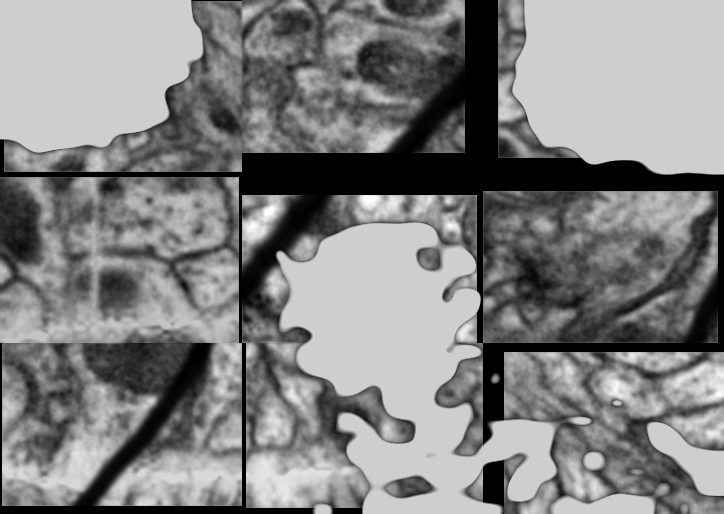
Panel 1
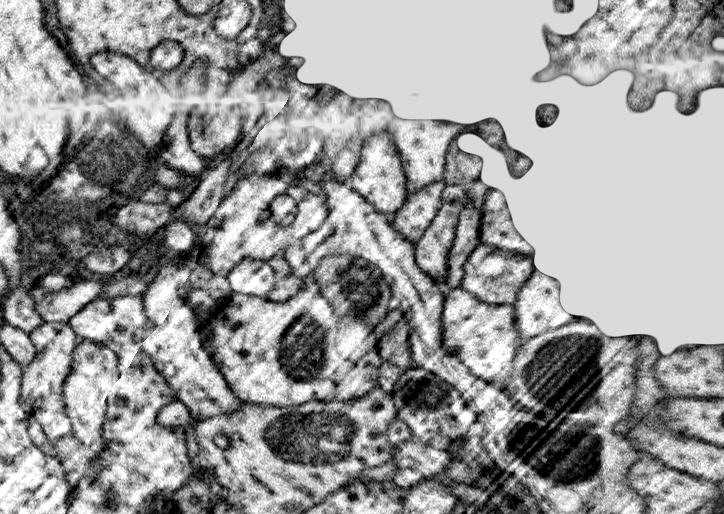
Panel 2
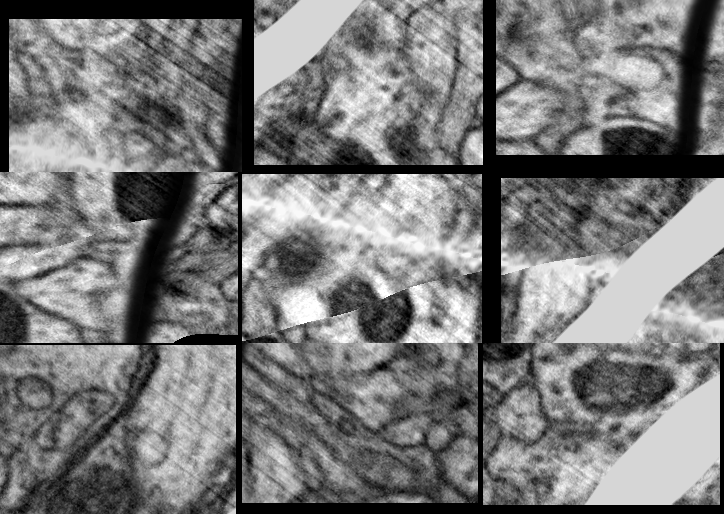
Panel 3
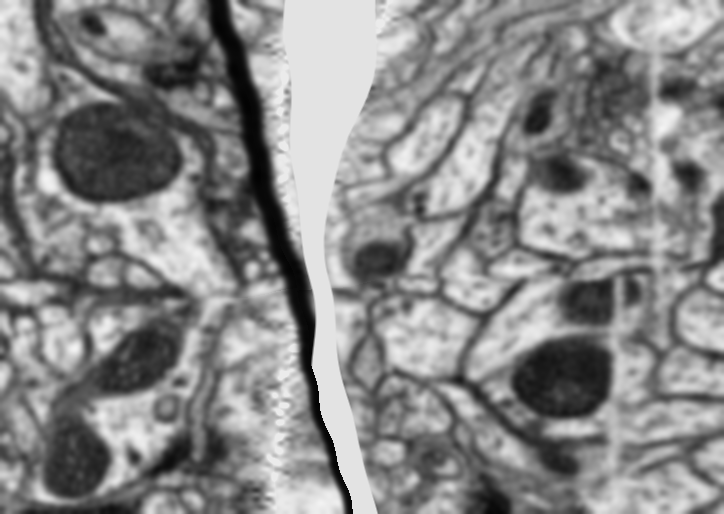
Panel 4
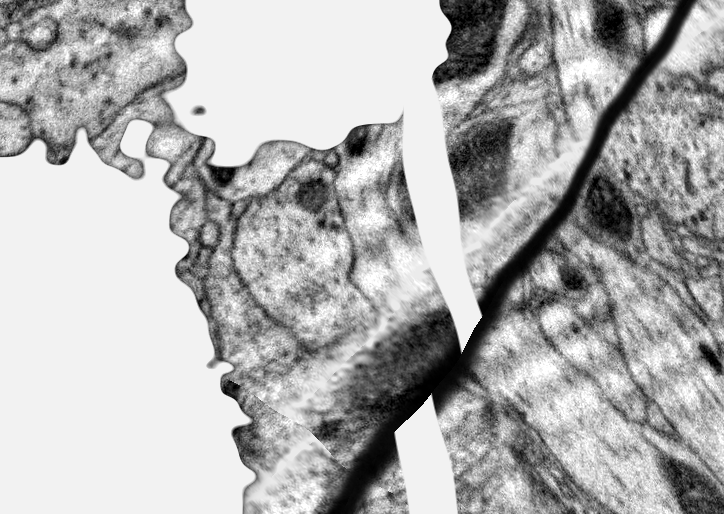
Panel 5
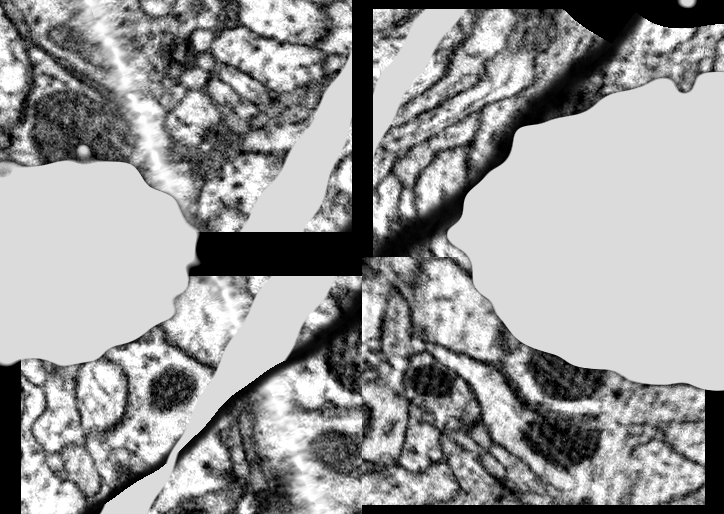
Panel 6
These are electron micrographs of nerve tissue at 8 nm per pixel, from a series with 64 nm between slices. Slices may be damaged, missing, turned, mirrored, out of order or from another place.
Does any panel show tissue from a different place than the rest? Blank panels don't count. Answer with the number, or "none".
5

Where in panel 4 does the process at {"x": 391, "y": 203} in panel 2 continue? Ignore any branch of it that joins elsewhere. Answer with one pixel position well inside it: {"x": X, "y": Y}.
{"x": 434, "y": 122}

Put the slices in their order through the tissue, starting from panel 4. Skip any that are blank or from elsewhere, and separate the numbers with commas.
4, 1, 6, 3, 2

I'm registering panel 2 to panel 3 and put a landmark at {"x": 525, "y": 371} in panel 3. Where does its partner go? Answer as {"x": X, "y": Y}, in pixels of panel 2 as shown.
{"x": 401, "y": 418}

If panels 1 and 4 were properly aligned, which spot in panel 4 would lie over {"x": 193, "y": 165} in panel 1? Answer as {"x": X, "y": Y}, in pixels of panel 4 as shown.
{"x": 564, "y": 170}

